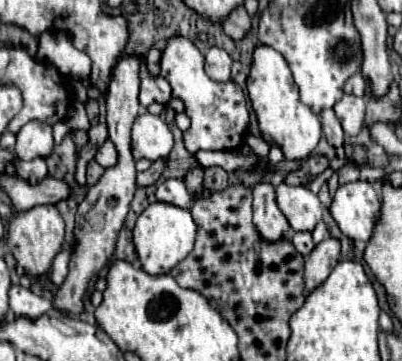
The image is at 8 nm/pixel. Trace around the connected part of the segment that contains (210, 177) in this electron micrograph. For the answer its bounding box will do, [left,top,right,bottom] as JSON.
[203,167,229,191]

